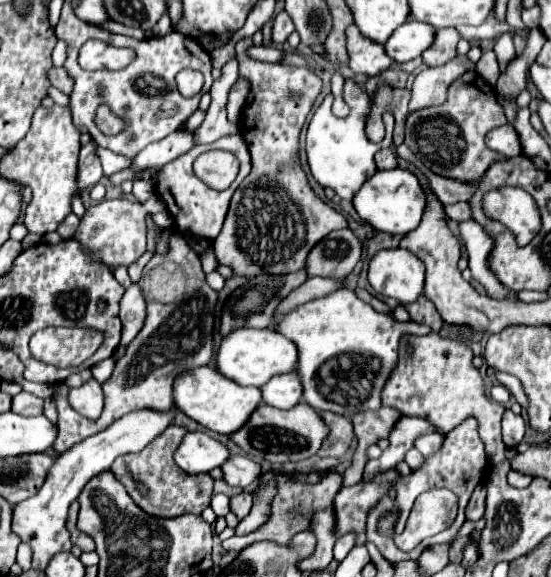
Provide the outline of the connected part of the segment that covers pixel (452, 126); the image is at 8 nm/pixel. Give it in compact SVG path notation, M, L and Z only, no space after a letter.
M475 72L461 76L451 84L449 98L443 106L411 112L405 124L405 144L419 162L429 166L437 176L475 182L495 160L505 160L485 146L485 134L507 122L503 108L497 104L493 88Z

